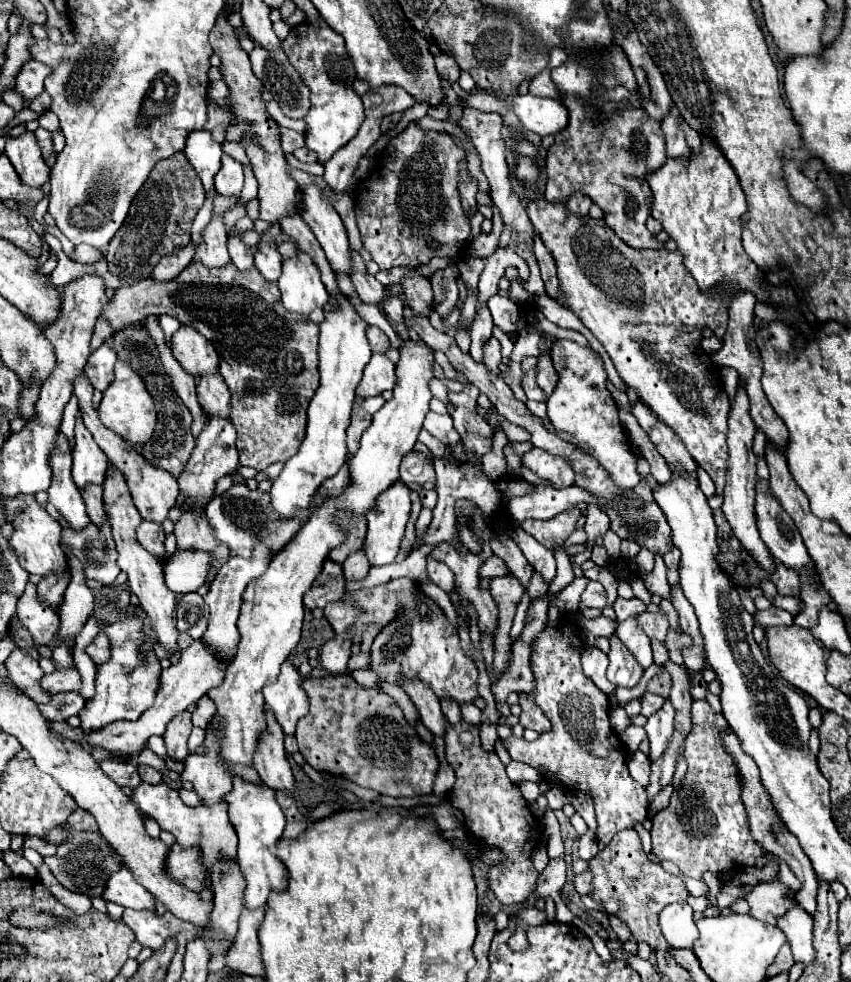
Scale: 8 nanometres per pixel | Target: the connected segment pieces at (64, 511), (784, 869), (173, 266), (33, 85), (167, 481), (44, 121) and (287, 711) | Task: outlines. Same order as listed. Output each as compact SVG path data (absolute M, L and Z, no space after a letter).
M58 430L58 440L54 444L54 456L50 456L52 468L52 484L48 488L50 504L58 508L58 512L68 520L72 530L82 530L88 526L90 518L86 514L84 500L78 492L78 486L72 480L72 450L68 446L66 436Z
M777 860L779 863L779 879L781 882L789 886L792 890L798 891L801 888L801 882L794 876L793 872L789 869L789 866L783 860Z
M190 242L186 248L178 248L178 252L172 252L168 256L162 256L162 260L154 266L152 278L156 282L168 282L174 276L178 276L178 272L182 272L194 258L196 246L194 242Z
M38 60L26 62L18 76L16 76L16 90L22 94L24 100L34 100L44 90L44 78L52 72L52 68L46 68L46 64Z
M80 374L74 380L74 394L78 396L78 404L80 404L86 428L92 432L94 440L98 442L98 446L104 450L104 454L108 456L110 464L114 464L122 472L122 476L126 478L128 490L130 490L132 500L134 500L138 512L142 514L142 518L150 520L150 522L156 522L156 524L162 524L166 520L170 508L176 506L176 496L178 496L178 482L176 482L176 478L170 476L170 472L166 472L162 468L154 468L152 464L148 464L132 446L126 444L126 440L122 440L112 430L102 426L102 422L98 420L98 412L92 408L92 392L94 392L94 388L88 382L86 374Z
M52 110L44 112L44 116L40 116L38 122L40 122L42 128L46 128L46 130L50 130L50 132L56 132L56 130L58 130L58 116L56 116Z
M292 660L282 664L276 682L264 686L266 704L276 712L276 718L286 734L294 734L296 722L308 712L308 698L300 686L302 678Z

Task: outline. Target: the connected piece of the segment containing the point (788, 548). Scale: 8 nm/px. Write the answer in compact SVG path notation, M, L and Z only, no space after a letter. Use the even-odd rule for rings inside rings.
M758 458L758 482L756 482L756 506L754 506L754 512L758 516L758 532L760 532L762 540L764 540L764 544L774 554L774 558L778 558L784 566L794 568L796 572L800 572L802 568L808 566L808 562L812 562L812 558L808 556L806 546L802 542L802 536L800 536L798 528L794 526L792 518L784 512L780 502L768 492L768 466L766 466L764 458Z

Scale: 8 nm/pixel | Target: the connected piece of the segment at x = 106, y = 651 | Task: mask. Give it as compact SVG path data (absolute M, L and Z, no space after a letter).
M102 618L102 624L100 624L100 632L96 634L96 638L86 646L86 654L92 658L92 662L96 666L104 664L110 660L110 642L108 642L108 636L104 634L104 628L108 626L108 622Z

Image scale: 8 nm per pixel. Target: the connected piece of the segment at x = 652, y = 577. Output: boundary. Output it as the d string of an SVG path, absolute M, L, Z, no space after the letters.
M654 554L654 558L654 572L644 578L644 584L652 594L660 594L662 598L670 600L670 588L668 588L668 580L666 580L666 564L658 554Z

